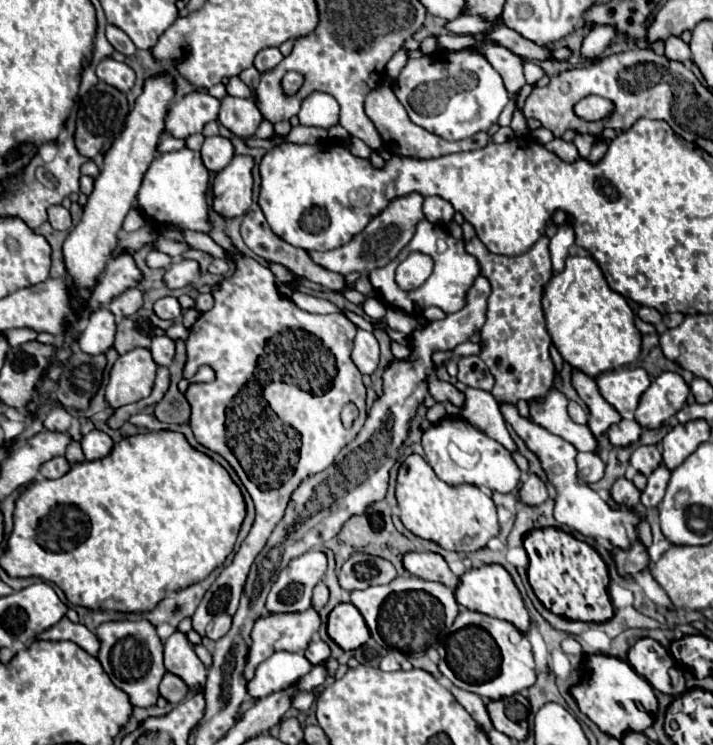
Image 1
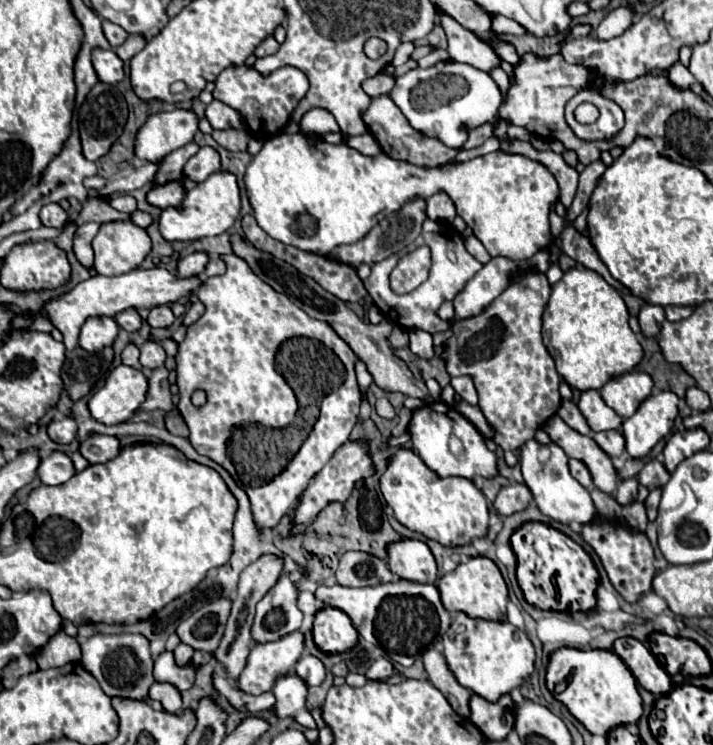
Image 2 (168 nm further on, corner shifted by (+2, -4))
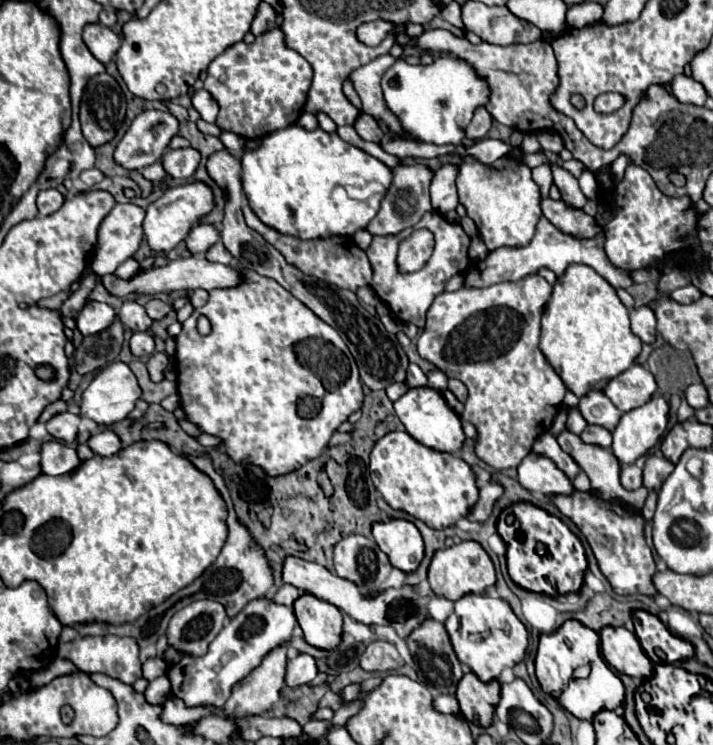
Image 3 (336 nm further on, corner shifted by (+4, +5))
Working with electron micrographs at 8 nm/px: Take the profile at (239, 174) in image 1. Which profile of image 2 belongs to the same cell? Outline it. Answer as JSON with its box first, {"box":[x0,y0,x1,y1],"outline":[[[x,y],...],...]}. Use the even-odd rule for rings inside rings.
{"box":[159,171,241,241],"outline":[[[217,171],[207,181],[199,183],[195,189],[187,191],[183,201],[183,213],[177,209],[165,209],[159,217],[159,231],[167,241],[193,241],[209,235],[225,233],[241,211],[241,197],[237,177],[229,171]]]}

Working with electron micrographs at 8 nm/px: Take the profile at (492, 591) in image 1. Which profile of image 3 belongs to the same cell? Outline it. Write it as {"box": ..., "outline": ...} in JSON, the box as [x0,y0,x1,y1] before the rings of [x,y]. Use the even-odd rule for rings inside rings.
{"box":[427,540,495,600],"outline":[[[465,540],[461,544],[453,544],[449,548],[437,550],[433,554],[433,560],[427,570],[427,578],[431,584],[431,590],[437,596],[443,596],[447,600],[459,600],[465,594],[483,594],[487,586],[495,584],[495,568],[487,552],[481,548],[481,544],[473,540]]]}

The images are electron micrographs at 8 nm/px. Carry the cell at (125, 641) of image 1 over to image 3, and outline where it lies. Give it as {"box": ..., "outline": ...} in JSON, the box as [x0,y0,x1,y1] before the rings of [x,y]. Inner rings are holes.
{"box":[57,636,141,684],"outline":[[[85,636],[75,638],[73,642],[59,644],[57,650],[59,658],[71,660],[81,672],[103,672],[111,678],[121,680],[123,684],[133,684],[141,678],[141,662],[139,662],[139,648],[133,638],[119,638],[119,636]]]}

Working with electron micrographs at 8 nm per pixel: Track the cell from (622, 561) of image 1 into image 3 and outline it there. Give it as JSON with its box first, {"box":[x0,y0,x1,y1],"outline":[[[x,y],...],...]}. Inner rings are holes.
{"box":[553,490,657,596],"outline":[[[579,490],[571,494],[555,494],[553,504],[559,508],[563,516],[567,516],[583,532],[597,558],[599,570],[609,580],[615,594],[657,596],[657,590],[653,586],[655,560],[645,542],[643,536],[645,520],[639,512],[631,512],[623,506],[609,504],[599,496],[593,496],[591,492],[579,492]]]}

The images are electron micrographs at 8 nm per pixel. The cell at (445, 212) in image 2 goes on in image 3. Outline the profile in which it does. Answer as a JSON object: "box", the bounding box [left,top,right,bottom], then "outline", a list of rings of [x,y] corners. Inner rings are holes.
{"box":[431,164,459,214],"outline":[[[445,164],[435,172],[431,184],[431,204],[435,212],[445,214],[449,210],[455,210],[455,206],[459,204],[457,186],[455,186],[457,174],[459,174],[459,166],[455,164]]]}

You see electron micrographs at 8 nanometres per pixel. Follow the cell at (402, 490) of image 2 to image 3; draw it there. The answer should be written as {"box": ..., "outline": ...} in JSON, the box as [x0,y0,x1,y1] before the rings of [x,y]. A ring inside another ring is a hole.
{"box":[371,432,477,528],"outline":[[[389,432],[379,438],[371,450],[371,480],[385,502],[419,518],[429,528],[453,526],[477,502],[475,474],[465,460],[449,452],[437,452],[423,446],[407,432]]]}

